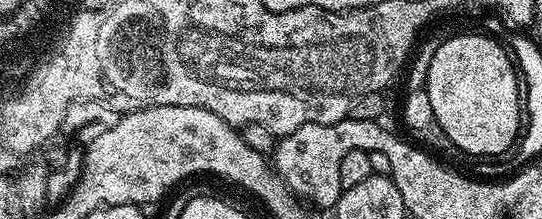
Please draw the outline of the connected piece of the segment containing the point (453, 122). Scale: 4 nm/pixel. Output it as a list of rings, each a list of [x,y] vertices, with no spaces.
[[[463,33],[441,42],[430,54],[425,86],[429,102],[437,123],[460,154],[499,157],[520,136],[521,77],[512,54],[504,49],[491,37]]]

